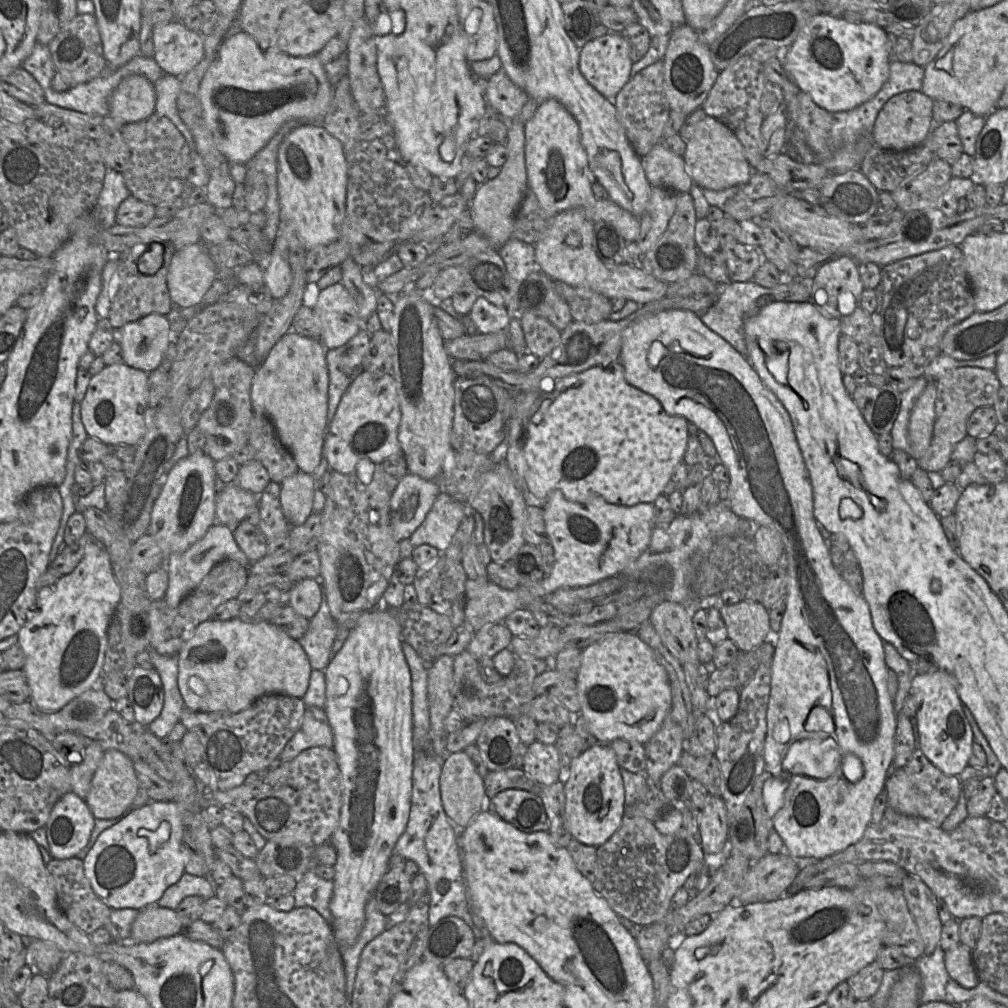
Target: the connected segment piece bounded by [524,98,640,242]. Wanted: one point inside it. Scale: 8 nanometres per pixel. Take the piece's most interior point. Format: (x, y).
(558, 172)

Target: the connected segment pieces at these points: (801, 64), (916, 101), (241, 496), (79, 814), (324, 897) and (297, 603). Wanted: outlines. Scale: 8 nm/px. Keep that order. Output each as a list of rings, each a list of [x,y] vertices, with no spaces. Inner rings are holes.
[[[819,14],[800,30],[789,48],[784,69],[790,73],[800,90],[807,93],[820,108],[830,112],[848,111],[873,98],[889,77],[890,60],[885,50],[888,34],[884,28],[869,23],[850,23],[841,17]]]
[[[906,91],[890,98],[875,120],[872,130],[874,144],[893,151],[904,151],[921,144],[934,127],[933,103],[934,100],[921,91]]]
[[[235,483],[227,484],[217,494],[215,521],[235,528],[256,505],[259,505],[259,496]]]
[[[72,791],[63,795],[44,827],[53,859],[76,857],[88,844],[95,820],[84,799]]]
[[[308,870],[300,879],[293,892],[295,907],[311,907],[332,926],[330,901],[334,883],[318,877],[313,870]]]
[[[305,578],[295,583],[288,592],[288,604],[310,620],[319,610],[322,597],[322,583],[318,579]]]

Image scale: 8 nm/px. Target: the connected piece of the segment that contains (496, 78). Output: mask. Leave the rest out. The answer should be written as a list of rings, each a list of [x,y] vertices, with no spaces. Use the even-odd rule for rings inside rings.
[[[503,69],[488,79],[485,98],[490,107],[503,119],[513,120],[519,117],[529,96],[516,86]]]

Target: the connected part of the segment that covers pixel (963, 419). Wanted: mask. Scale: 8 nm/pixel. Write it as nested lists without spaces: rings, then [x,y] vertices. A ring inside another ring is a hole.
[[[977,367],[952,369],[938,378],[935,402],[935,422],[931,444],[926,453],[916,459],[919,468],[926,472],[941,472],[951,461],[955,446],[967,436],[967,422],[971,414],[980,407],[993,407],[1001,388],[994,371]]]

